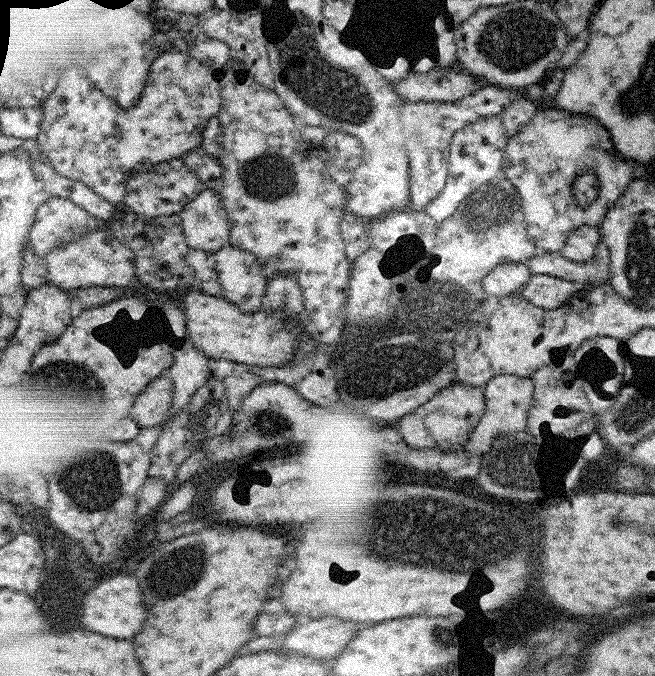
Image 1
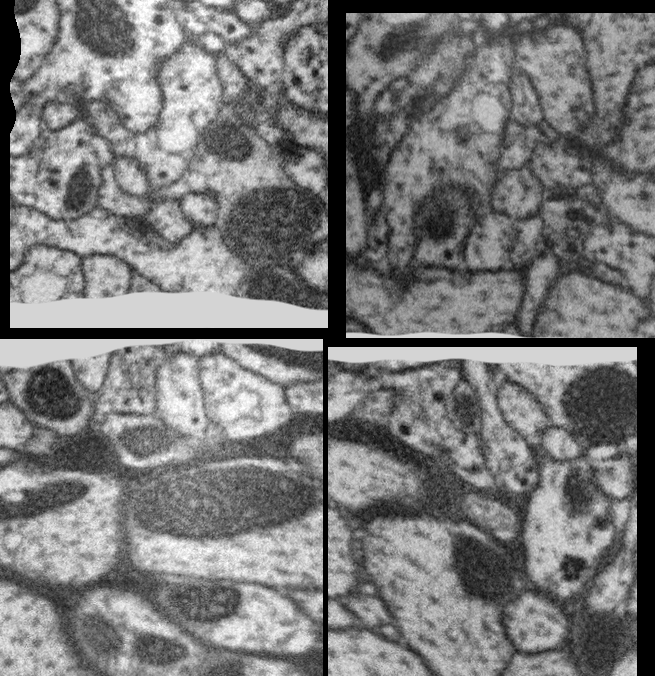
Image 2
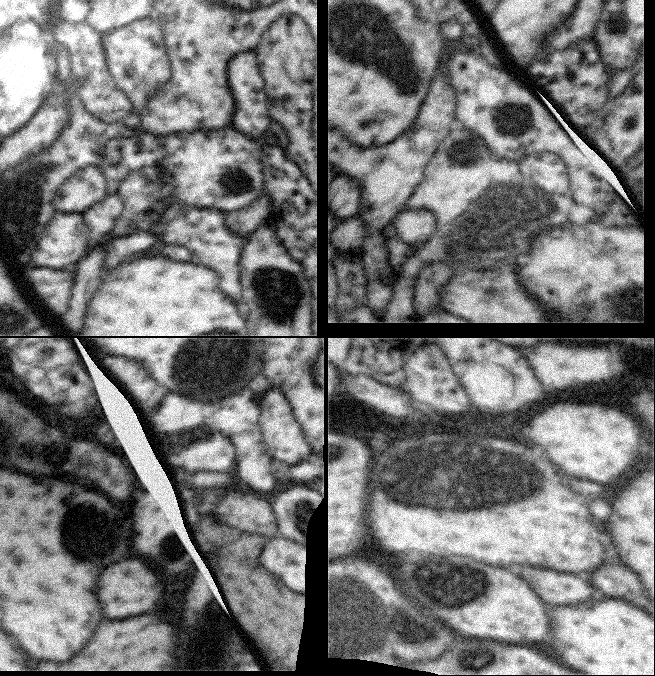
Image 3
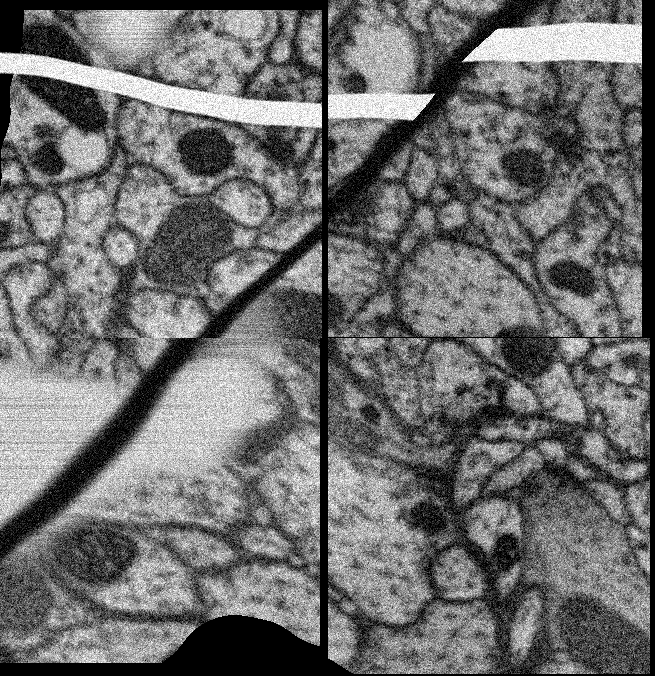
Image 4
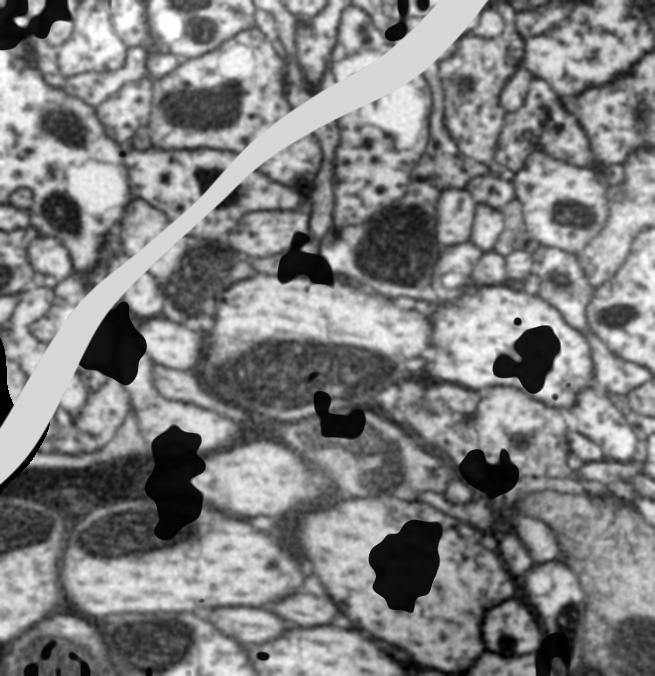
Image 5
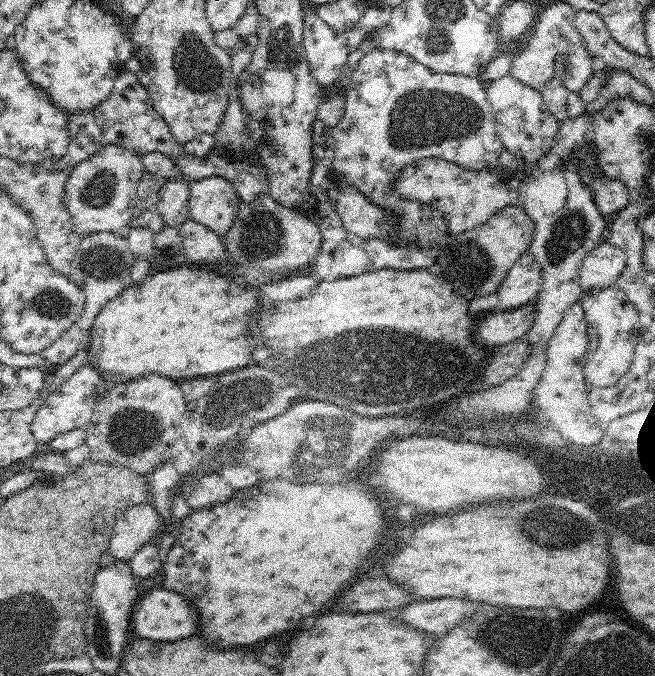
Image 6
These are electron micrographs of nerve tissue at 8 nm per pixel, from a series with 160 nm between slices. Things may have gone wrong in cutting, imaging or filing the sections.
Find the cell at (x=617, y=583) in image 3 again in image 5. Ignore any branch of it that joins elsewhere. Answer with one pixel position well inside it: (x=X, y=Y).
(x=307, y=611)

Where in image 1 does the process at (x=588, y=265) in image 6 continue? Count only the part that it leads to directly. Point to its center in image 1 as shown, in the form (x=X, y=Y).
(x=580, y=246)

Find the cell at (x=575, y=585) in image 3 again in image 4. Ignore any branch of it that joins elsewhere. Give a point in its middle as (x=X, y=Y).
(x=202, y=551)

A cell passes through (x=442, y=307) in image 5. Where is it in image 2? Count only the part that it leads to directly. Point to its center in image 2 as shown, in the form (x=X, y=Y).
(x=589, y=382)

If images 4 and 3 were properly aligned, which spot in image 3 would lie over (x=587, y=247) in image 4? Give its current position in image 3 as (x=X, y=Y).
(x=291, y=247)

